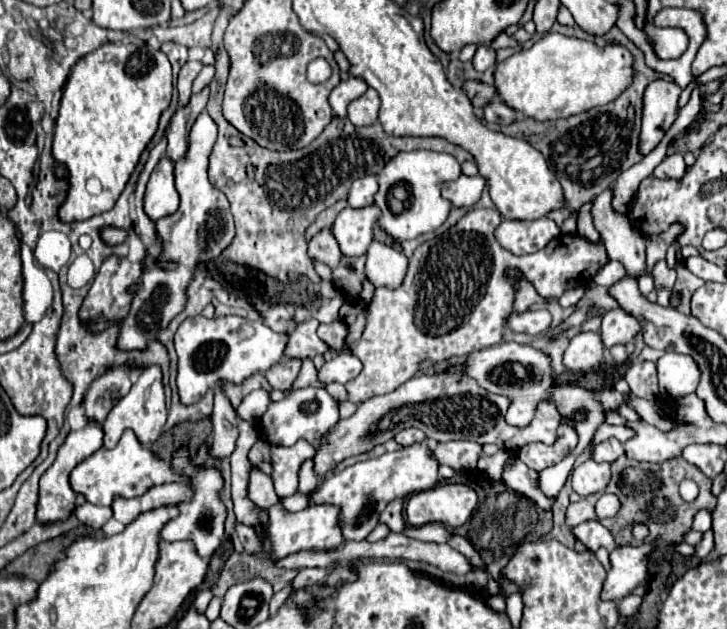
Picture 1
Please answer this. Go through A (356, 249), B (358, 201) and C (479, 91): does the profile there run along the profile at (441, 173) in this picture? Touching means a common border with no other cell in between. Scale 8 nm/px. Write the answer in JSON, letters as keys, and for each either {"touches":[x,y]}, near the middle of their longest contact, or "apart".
{"A":{"touches":[380,211]},"B":{"touches":[378,188]},"C":"apart"}

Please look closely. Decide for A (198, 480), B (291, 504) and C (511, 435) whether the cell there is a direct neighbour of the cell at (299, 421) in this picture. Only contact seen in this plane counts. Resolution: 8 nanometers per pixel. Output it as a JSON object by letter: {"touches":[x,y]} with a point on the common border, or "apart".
{"A":"apart","B":"apart","C":{"touches":[326,432]}}

